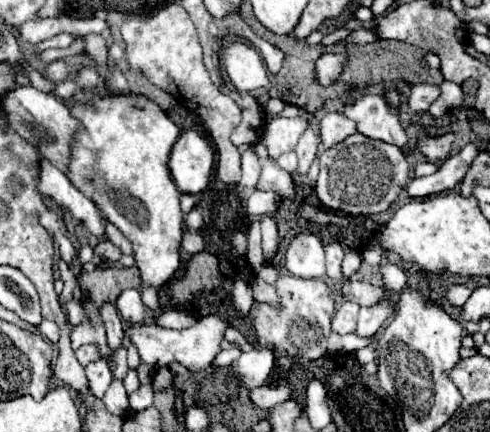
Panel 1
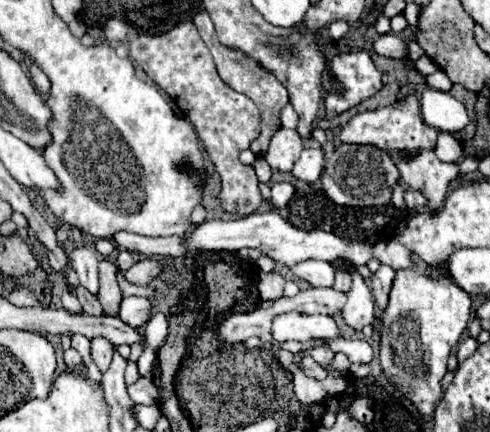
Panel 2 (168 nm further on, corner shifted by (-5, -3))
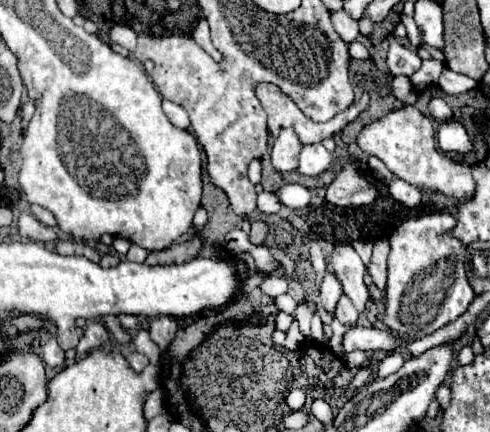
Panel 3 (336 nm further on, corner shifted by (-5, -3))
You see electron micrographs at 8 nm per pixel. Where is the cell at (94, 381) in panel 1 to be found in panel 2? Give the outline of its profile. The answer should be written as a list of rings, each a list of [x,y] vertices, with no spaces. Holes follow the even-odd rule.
[[[93,338],[91,340],[91,360],[99,366],[101,372],[105,372],[113,360],[115,346],[107,338]]]

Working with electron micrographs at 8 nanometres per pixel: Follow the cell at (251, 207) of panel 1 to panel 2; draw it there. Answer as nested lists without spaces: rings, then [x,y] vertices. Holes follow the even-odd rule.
[[[279,182],[279,184],[273,184],[273,186],[271,186],[271,194],[273,194],[273,198],[271,198],[269,204],[271,204],[273,208],[283,208],[283,206],[287,206],[287,202],[293,198],[295,186],[289,184],[289,182]]]

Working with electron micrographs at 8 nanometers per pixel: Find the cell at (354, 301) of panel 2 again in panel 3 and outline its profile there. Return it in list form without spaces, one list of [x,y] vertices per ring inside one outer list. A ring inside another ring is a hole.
[[[339,244],[333,250],[331,262],[333,262],[331,264],[333,274],[343,284],[343,292],[351,298],[357,312],[363,314],[367,310],[367,304],[369,304],[369,290],[363,282],[365,266],[363,266],[359,254],[349,244]]]

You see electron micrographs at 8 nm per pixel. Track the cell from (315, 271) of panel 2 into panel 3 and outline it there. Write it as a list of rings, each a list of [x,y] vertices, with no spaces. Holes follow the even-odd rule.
[[[325,270],[323,282],[321,282],[321,304],[329,314],[333,314],[335,304],[337,304],[341,294],[343,294],[343,290],[341,290],[339,280],[335,278],[335,274],[331,270]]]

